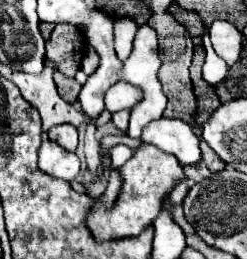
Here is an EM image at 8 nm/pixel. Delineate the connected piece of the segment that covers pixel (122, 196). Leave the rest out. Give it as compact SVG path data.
M143 144L139 150L135 150L131 160L127 160L119 168L119 174L123 184L121 184L117 200L111 206L103 206L103 202L99 202L97 198L97 202L91 206L91 210L85 216L85 224L91 230L91 236L101 242L111 238L129 238L129 236L141 234L157 218L163 198L173 190L173 186L181 178L185 178L177 158L173 154L161 152L159 148L151 144Z

